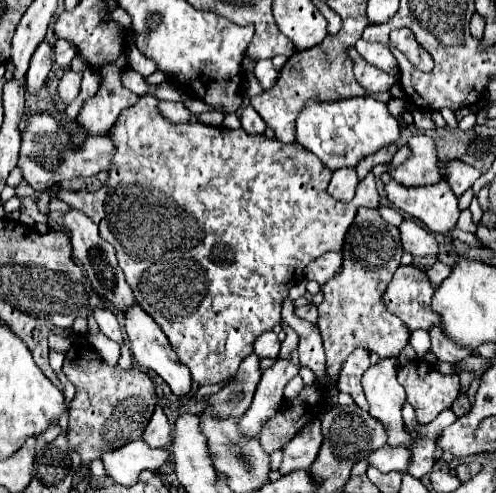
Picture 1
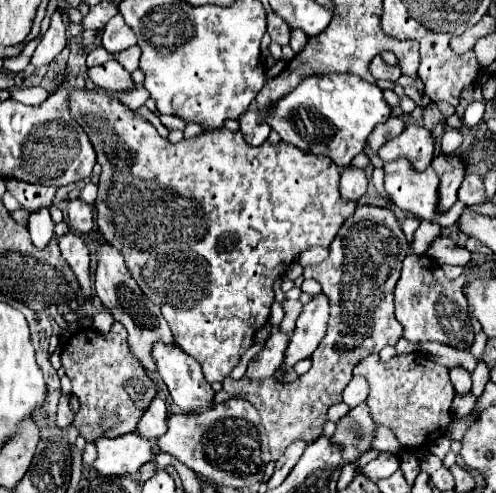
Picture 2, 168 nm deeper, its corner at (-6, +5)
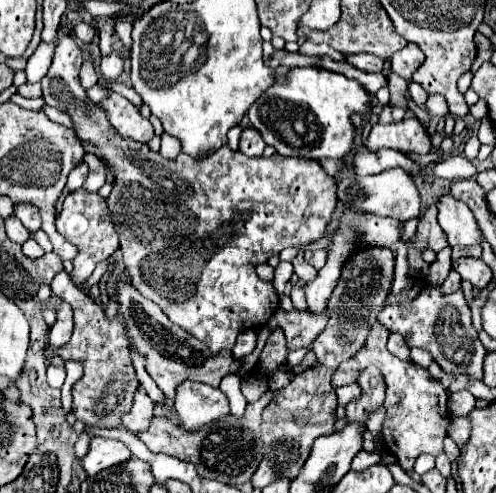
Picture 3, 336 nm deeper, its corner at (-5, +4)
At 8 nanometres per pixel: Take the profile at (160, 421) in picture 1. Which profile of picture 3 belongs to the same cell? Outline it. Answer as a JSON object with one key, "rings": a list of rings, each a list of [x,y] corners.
{"rings":[[[139,388],[135,394],[133,408],[127,412],[127,416],[123,416],[123,426],[133,434],[147,430],[153,420],[153,410],[155,410],[155,402],[151,402],[151,398],[143,388]]]}

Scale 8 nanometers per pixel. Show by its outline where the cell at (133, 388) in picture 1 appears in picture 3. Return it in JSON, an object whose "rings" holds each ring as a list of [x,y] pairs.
{"rings":[[[59,272],[53,282],[51,290],[63,302],[69,302],[75,312],[75,328],[71,340],[55,350],[57,356],[63,360],[73,360],[83,366],[81,380],[73,386],[73,414],[85,426],[97,428],[117,428],[121,426],[121,418],[131,410],[133,396],[139,390],[139,380],[135,376],[133,362],[129,358],[127,336],[123,328],[123,320],[115,316],[113,320],[105,320],[103,308],[97,306],[87,294],[75,288],[67,272]]]}

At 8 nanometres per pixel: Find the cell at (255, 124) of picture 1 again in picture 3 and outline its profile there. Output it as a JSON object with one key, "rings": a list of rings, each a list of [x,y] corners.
{"rings":[[[243,128],[241,132],[241,142],[239,142],[239,150],[247,156],[261,156],[265,148],[263,138],[259,136],[259,132],[255,128]]]}

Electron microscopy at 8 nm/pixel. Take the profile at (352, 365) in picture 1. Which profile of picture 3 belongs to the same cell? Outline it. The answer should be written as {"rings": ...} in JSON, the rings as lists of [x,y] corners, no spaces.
{"rings":[[[375,326],[371,336],[367,338],[367,346],[355,354],[355,358],[343,362],[339,366],[339,372],[335,372],[335,386],[343,386],[349,382],[355,382],[359,374],[367,366],[377,366],[383,374],[383,380],[387,384],[387,398],[385,398],[385,412],[387,418],[383,422],[383,444],[385,448],[395,454],[399,464],[403,466],[405,472],[413,470],[413,464],[419,454],[441,454],[443,452],[443,438],[447,436],[447,426],[451,422],[451,416],[447,414],[447,390],[439,380],[435,380],[427,368],[415,364],[415,362],[405,362],[393,356],[387,348],[387,328],[385,326]]]}

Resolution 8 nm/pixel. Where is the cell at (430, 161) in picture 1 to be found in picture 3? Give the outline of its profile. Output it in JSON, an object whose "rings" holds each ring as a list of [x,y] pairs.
{"rings":[[[405,118],[391,126],[375,124],[369,134],[369,150],[377,152],[381,148],[393,148],[413,154],[431,152],[429,130],[417,118]]]}

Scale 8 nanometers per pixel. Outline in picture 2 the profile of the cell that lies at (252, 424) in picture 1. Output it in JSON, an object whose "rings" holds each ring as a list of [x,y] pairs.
{"rings":[[[318,293],[312,297],[310,303],[302,307],[302,313],[298,315],[296,329],[292,333],[290,345],[286,349],[286,359],[280,371],[286,371],[294,367],[296,361],[308,359],[314,353],[316,345],[322,341],[326,333],[326,323],[328,323],[328,297],[324,293]]]}

